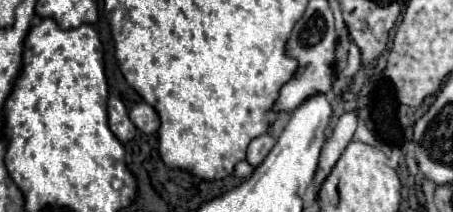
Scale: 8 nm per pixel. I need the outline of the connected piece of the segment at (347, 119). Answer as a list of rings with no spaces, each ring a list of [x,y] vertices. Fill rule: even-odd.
[[[357,110],[343,114],[339,118],[337,126],[333,128],[331,136],[327,138],[327,142],[325,142],[323,150],[321,150],[317,172],[315,172],[315,194],[321,190],[321,184],[325,182],[325,178],[333,170],[333,166],[337,164],[341,154],[345,152],[345,148],[351,142],[355,130],[357,130]]]

